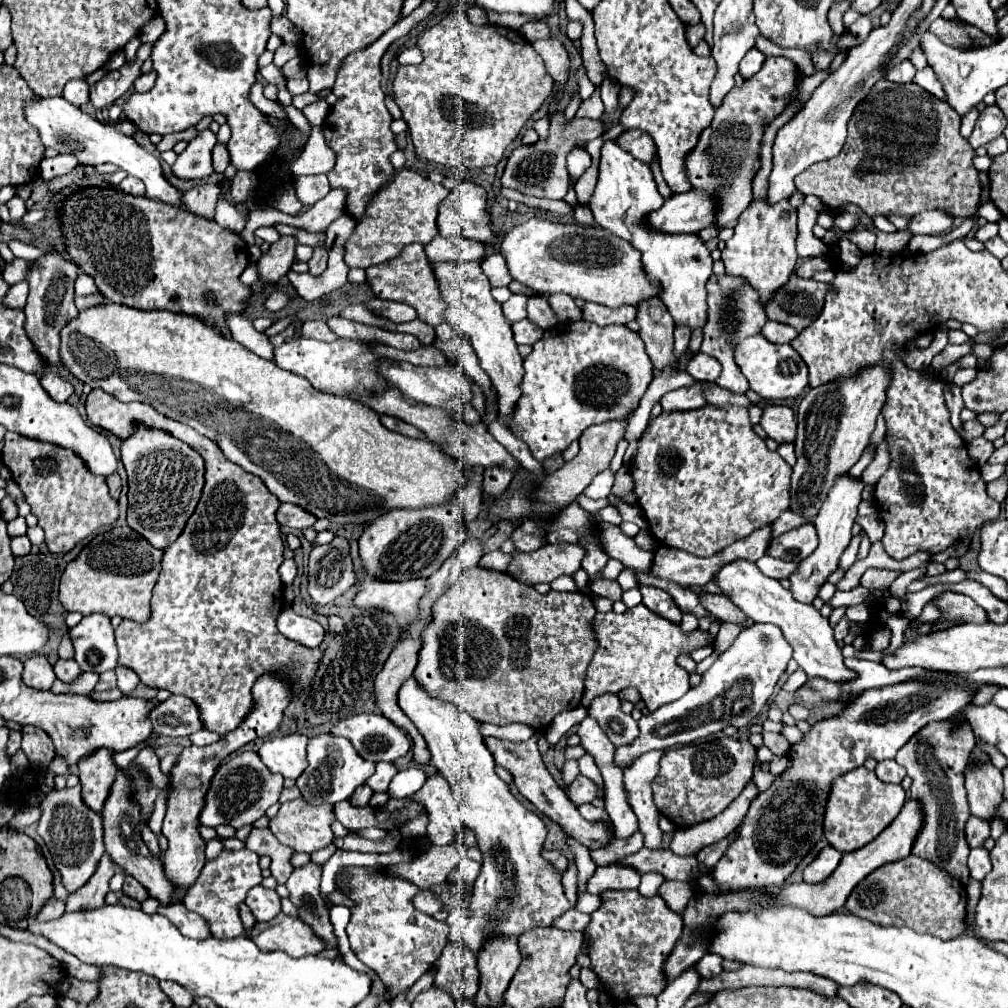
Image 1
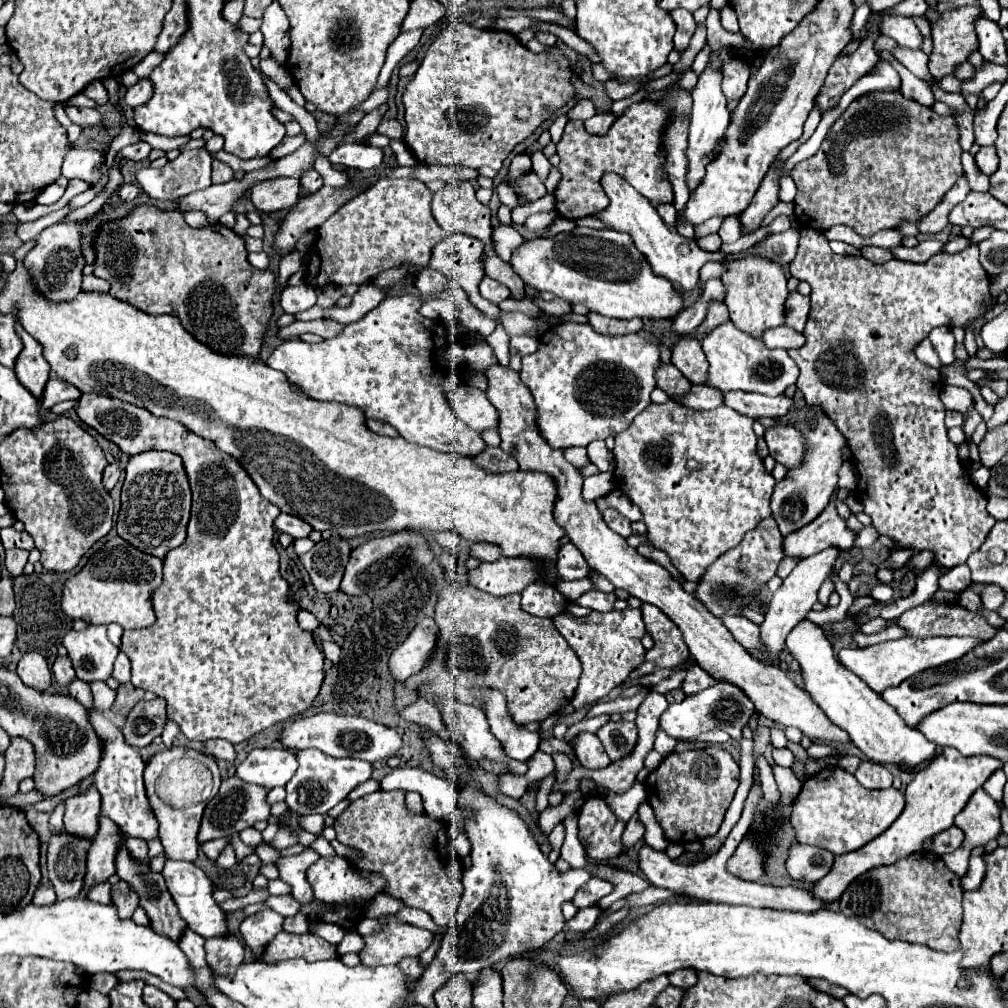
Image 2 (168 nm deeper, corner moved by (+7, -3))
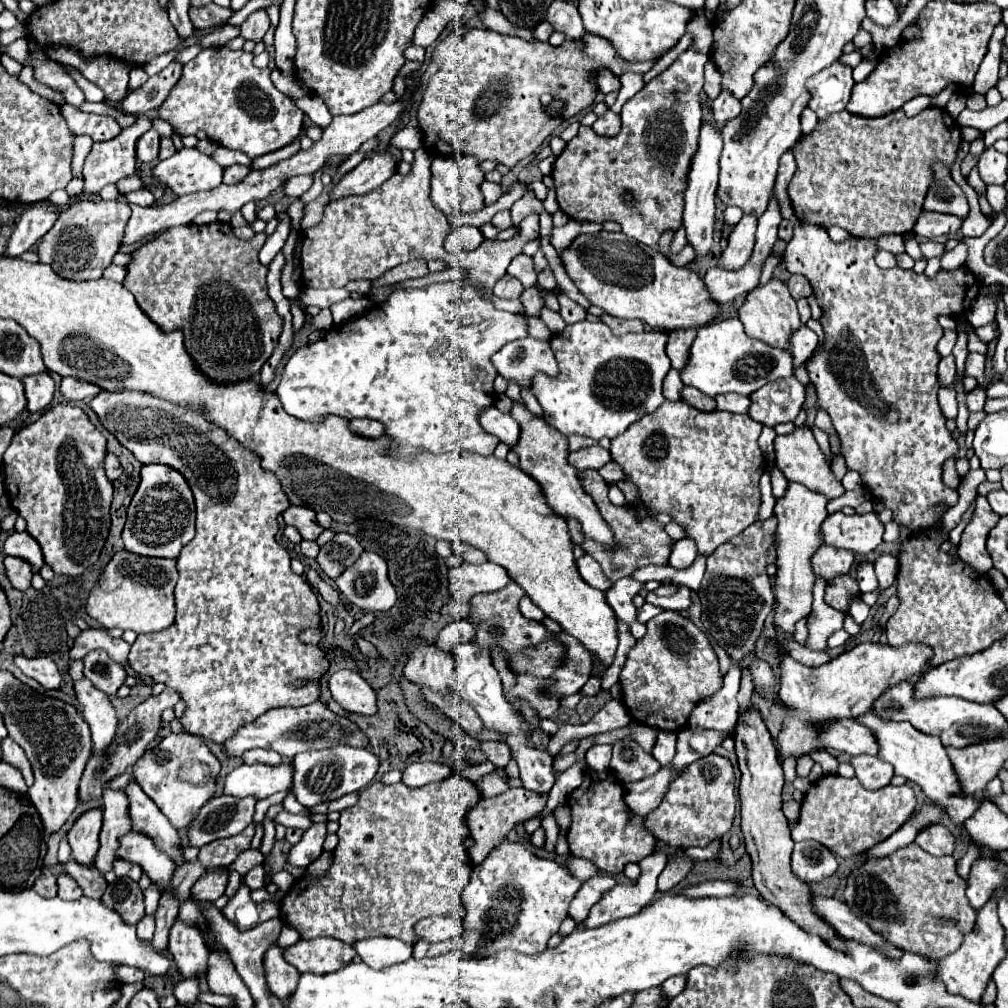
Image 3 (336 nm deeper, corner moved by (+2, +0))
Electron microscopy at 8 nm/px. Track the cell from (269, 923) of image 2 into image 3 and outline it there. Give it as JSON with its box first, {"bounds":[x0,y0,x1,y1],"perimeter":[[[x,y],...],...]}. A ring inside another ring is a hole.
{"bounds":[265,945,297,999],"perimeter":[[[271,945],[265,955],[265,977],[271,993],[275,993],[279,999],[287,999],[297,987],[297,971],[293,965],[285,963],[277,945]]]}

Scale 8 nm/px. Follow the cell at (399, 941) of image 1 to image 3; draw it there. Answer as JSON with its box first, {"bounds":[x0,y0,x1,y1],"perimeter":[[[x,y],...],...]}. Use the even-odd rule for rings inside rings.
{"bounds":[415,917,463,943],"perimeter":[[[427,917],[427,919],[417,923],[415,931],[423,941],[437,943],[437,941],[445,941],[445,939],[461,935],[463,921],[461,919],[449,919],[449,917]]]}

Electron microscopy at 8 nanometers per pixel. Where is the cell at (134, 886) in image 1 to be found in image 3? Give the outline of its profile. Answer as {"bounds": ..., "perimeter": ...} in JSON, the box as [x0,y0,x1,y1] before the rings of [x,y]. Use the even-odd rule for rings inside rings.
{"bounds":[101,879,145,925],"perimeter":[[[115,879],[111,885],[107,885],[105,895],[101,897],[101,903],[105,907],[117,911],[121,919],[129,925],[137,925],[145,917],[145,905],[143,905],[143,891],[139,885],[131,879]]]}

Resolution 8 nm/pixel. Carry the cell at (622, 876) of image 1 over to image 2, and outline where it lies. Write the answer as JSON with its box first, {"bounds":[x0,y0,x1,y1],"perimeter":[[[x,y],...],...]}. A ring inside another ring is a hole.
{"bounds":[572,878,614,908],"perimeter":[[[590,878],[590,880],[576,892],[576,896],[572,898],[572,902],[574,902],[578,908],[594,906],[600,898],[608,896],[612,890],[614,890],[614,884],[610,884],[608,880]]]}

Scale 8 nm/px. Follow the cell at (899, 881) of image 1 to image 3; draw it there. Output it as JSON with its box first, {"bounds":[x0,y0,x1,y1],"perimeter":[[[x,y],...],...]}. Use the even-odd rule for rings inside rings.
{"bounds":[845,843,977,957],"perimeter":[[[911,843],[905,849],[899,849],[897,853],[879,859],[869,859],[861,867],[857,867],[847,877],[845,903],[857,917],[861,917],[873,931],[883,935],[891,945],[917,955],[945,957],[961,945],[965,933],[969,933],[977,921],[977,913],[967,903],[965,889],[967,883],[957,875],[955,859],[951,855],[933,857],[927,855],[917,843]]]}

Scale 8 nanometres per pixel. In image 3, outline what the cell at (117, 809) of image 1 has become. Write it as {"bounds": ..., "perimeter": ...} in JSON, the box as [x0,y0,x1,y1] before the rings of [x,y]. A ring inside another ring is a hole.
{"bounds":[169,919,209,979],"perimeter":[[[177,919],[169,935],[169,953],[173,955],[175,969],[179,975],[193,979],[197,979],[197,975],[205,975],[209,949],[203,943],[203,937],[197,927],[185,925]]]}

